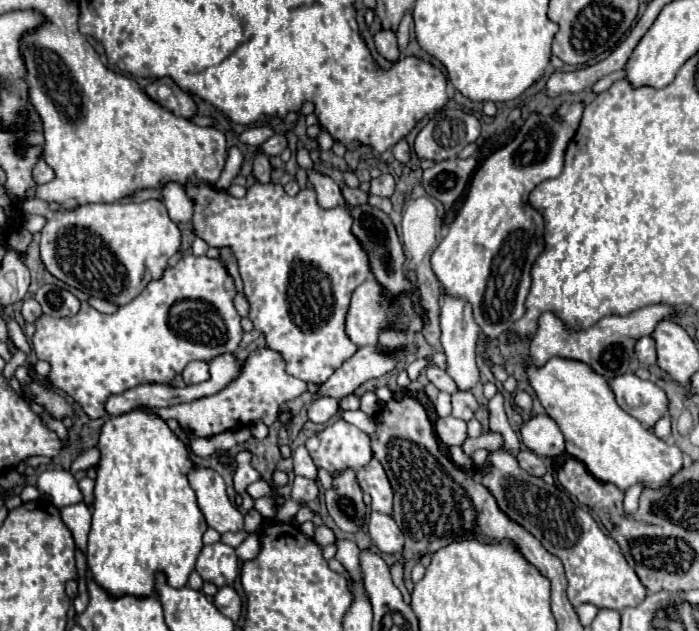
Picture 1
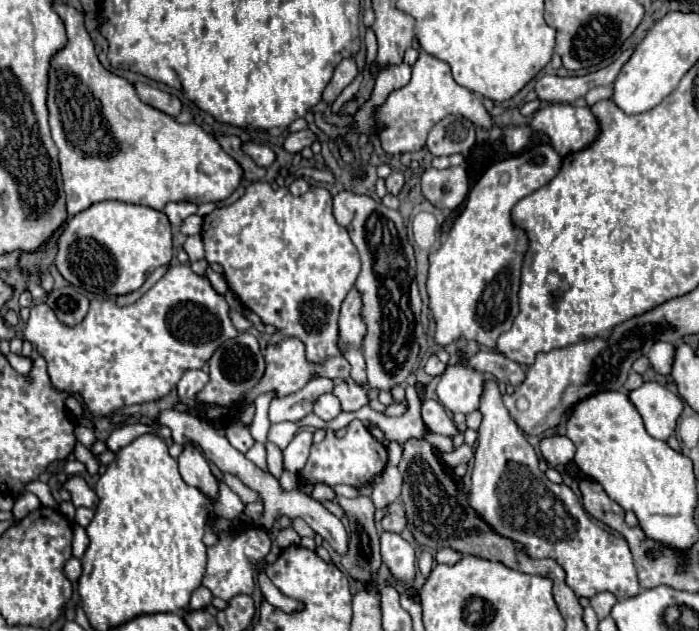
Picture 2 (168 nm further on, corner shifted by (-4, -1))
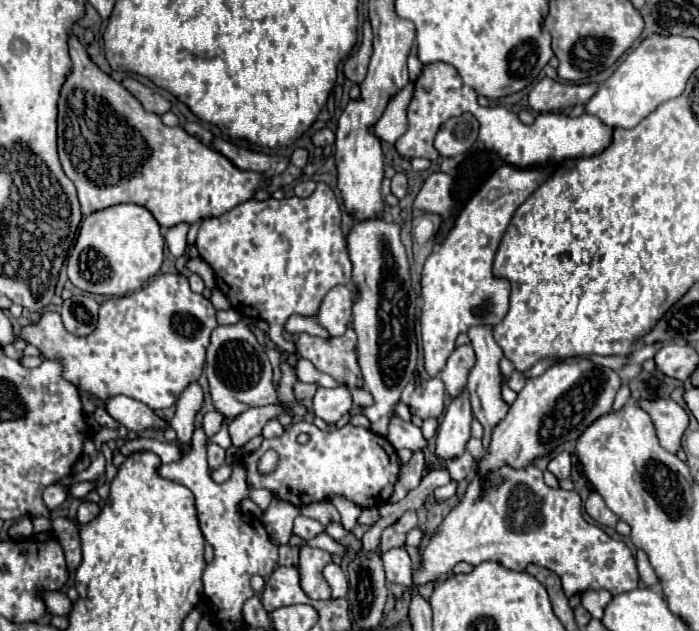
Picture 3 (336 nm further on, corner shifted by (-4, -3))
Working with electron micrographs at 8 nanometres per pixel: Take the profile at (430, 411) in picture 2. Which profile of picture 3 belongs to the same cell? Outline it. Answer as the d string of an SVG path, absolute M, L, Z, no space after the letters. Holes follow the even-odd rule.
M432 377L420 385L410 383L402 393L402 403L406 403L412 415L422 419L440 417L444 411L444 383L440 377Z

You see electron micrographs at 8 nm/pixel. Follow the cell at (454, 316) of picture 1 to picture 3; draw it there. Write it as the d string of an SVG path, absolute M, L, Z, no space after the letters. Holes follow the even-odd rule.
M468 393L450 401L444 419L436 433L436 457L442 461L458 459L466 451L466 443L470 439L470 423L472 409Z

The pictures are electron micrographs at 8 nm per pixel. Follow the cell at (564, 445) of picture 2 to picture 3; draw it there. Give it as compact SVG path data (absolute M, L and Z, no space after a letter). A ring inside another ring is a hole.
M560 453L558 457L554 457L548 465L548 471L558 479L570 479L570 471L572 471L572 463L570 463L570 453Z

